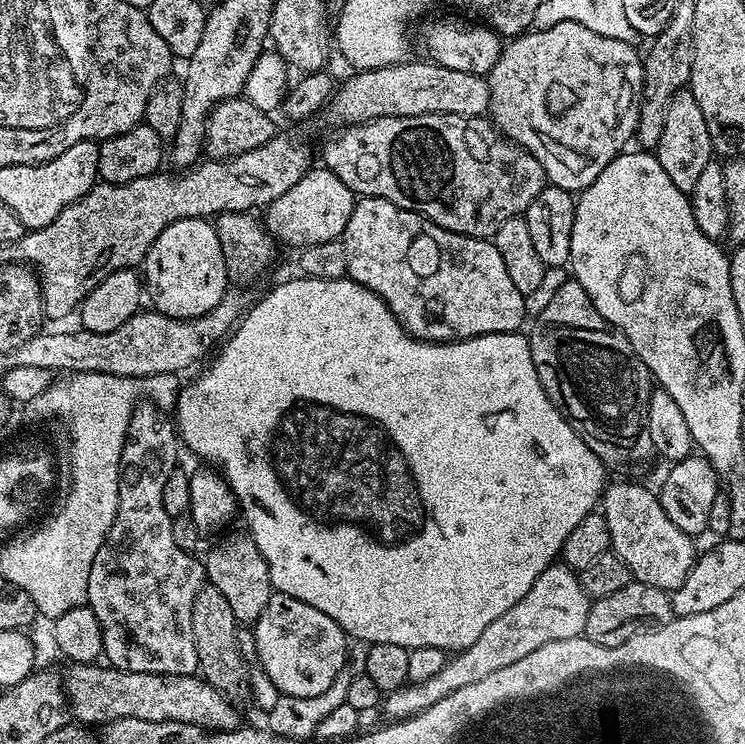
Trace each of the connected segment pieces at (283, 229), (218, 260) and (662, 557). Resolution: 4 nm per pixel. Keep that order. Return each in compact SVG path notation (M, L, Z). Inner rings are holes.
M312 166L295 186L290 186L290 190L282 194L282 198L268 205L262 223L269 236L279 243L281 240L289 244L293 250L299 250L318 242L341 239L357 199L356 193L350 190L350 186L346 186L346 182L342 182L342 178L338 178L338 174L323 166Z
M207 219L179 220L166 226L166 230L154 238L142 265L142 284L147 299L148 296L152 299L151 307L179 320L193 320L214 310L229 291L228 283L230 277L222 246L215 227Z
M612 484L604 492L602 511L606 518L606 526L610 526L611 551L615 552L618 558L622 558L622 562L626 562L634 580L665 590L675 590L682 586L687 575L693 571L698 549L692 545L693 537L680 530L667 517L666 510L660 504L660 497L655 491L651 492L640 484Z

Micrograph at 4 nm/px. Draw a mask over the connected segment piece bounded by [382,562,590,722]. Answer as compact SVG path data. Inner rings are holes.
M563 562L551 564L543 574L526 590L526 594L502 618L494 618L486 630L464 652L457 652L445 659L442 670L434 674L434 678L426 678L426 682L411 682L404 687L387 693L382 700L382 711L388 715L389 721L404 720L407 716L416 716L422 710L434 706L446 694L454 690L462 690L462 686L470 686L470 682L486 678L486 674L494 674L494 670L502 670L518 662L518 658L526 658L526 654L534 654L538 646L546 646L546 642L562 642L566 638L584 635L586 614L590 597L580 584L580 578Z

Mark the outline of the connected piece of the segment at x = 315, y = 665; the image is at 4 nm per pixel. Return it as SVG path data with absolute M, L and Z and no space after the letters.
M273 591L266 610L256 620L254 633L259 666L281 696L314 698L330 690L330 682L348 662L350 640L338 622L326 618L322 610L314 610L314 606L281 592Z

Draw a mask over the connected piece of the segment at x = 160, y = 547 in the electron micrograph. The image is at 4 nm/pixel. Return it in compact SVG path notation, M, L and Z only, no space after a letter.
M137 403L126 430L118 478L118 510L98 554L94 554L86 604L100 623L104 643L102 656L111 667L159 676L194 676L200 663L190 618L194 614L194 598L206 583L204 565L199 559L195 560L193 553L182 550L178 542L174 542L174 518L166 514L166 506L162 506L166 478L178 467L176 425L169 413L167 416L158 405L144 403Z

